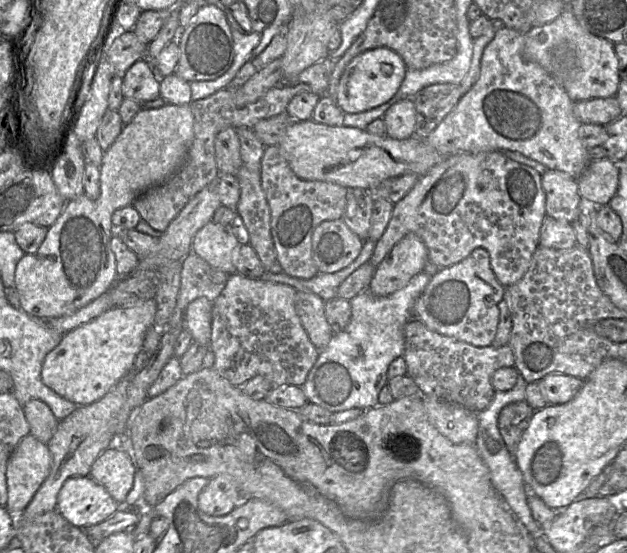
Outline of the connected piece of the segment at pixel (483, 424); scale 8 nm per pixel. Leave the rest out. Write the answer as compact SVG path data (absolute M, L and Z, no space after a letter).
M518 372L514 387L507 391L495 391L490 405L480 412L476 412L479 420L479 431L475 446L479 455L488 467L491 473L491 479L494 487L505 500L508 508L518 519L522 530L531 535L542 534L541 526L534 520L527 498L527 486L524 482L522 472L518 468L514 457L508 451L503 437L498 428L498 416L500 411L508 404L526 399L525 390L527 382Z

